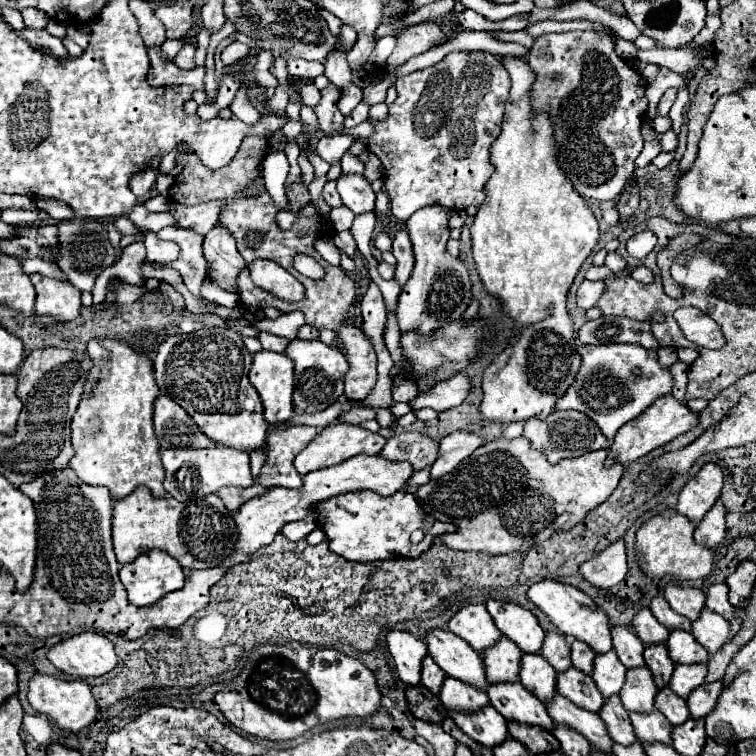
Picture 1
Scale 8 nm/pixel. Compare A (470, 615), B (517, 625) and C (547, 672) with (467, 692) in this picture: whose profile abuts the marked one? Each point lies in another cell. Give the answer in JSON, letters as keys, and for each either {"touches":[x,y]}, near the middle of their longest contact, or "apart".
{"A":"apart","B":"apart","C":"apart"}

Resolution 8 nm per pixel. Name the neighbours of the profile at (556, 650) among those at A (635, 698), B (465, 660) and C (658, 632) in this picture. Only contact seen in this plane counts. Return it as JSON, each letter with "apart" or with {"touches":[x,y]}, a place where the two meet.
{"A":"apart","B":"apart","C":"apart"}

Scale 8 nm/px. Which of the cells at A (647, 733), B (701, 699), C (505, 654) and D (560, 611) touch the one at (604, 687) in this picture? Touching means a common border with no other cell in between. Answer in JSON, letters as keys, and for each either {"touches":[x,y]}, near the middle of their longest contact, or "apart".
{"A":"apart","B":"apart","C":"apart","D":{"touches":[605,651]}}

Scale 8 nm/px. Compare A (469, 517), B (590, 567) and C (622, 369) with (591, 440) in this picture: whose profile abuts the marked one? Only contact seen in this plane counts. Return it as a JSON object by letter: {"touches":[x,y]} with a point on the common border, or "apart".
{"A":{"touches":[546,456]},"B":"apart","C":{"touches":[588,417]}}

